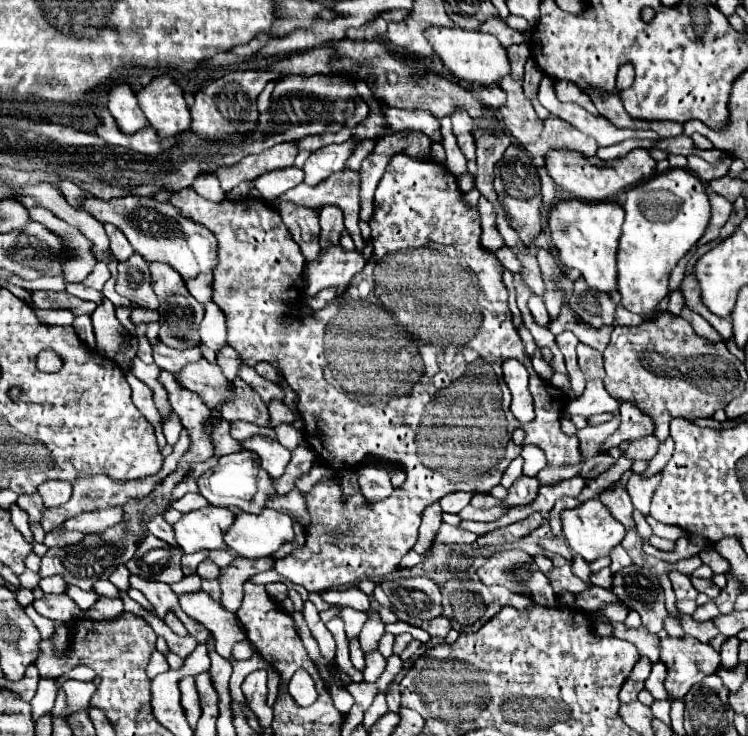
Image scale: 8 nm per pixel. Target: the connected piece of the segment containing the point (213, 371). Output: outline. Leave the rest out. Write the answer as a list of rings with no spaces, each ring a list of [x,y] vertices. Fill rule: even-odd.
[[[208,360],[186,364],[174,378],[190,392],[196,392],[208,408],[214,408],[228,398],[228,380],[220,366],[210,364]]]

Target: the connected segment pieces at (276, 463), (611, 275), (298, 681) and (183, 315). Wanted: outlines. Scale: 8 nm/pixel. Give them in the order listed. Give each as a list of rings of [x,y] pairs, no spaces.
[[[250,436],[250,438],[242,440],[240,446],[242,446],[242,450],[250,450],[250,452],[258,454],[260,464],[270,474],[270,478],[282,476],[282,472],[284,472],[284,468],[288,464],[290,452],[276,438],[270,438],[270,436]]]
[[[566,198],[554,204],[548,214],[548,234],[558,250],[560,262],[566,268],[576,268],[586,284],[610,294],[616,290],[616,250],[620,228],[624,222],[624,210],[612,200],[582,202],[578,198]]]
[[[298,670],[292,676],[292,680],[288,684],[288,692],[296,700],[296,704],[300,704],[300,706],[314,704],[316,696],[318,696],[318,692],[314,688],[314,680],[310,678],[310,674],[306,670]]]
[[[150,262],[152,288],[160,302],[160,340],[172,348],[198,346],[198,340],[180,340],[176,328],[182,322],[200,322],[204,316],[204,306],[190,298],[182,276],[164,262]]]

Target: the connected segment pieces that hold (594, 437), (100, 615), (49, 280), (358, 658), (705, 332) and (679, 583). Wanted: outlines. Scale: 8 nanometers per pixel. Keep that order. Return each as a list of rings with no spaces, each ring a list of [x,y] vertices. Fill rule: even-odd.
[[[612,418],[608,422],[598,424],[597,426],[586,426],[576,432],[576,436],[580,438],[580,446],[582,446],[582,458],[594,458],[596,454],[600,454],[600,446],[614,430],[620,426],[620,418]]]
[[[102,596],[92,610],[83,610],[85,619],[108,620],[108,618],[118,618],[124,612],[124,604],[120,598],[106,598]]]
[[[10,276],[8,282],[14,284],[14,286],[20,286],[20,288],[26,288],[30,292],[34,292],[34,290],[54,290],[54,292],[60,292],[60,290],[66,288],[62,276],[44,276],[44,278],[38,278],[38,280],[20,280],[16,276]]]
[[[358,638],[350,640],[350,660],[352,660],[352,664],[354,664],[356,670],[360,670],[360,672],[364,670],[364,654],[362,654]]]
[[[682,308],[680,316],[690,322],[690,326],[694,328],[694,332],[696,332],[698,336],[702,336],[702,338],[706,338],[706,340],[710,340],[710,342],[720,342],[720,340],[722,340],[722,336],[720,336],[700,314],[696,314],[696,312],[688,310],[688,308]]]
[[[670,572],[670,580],[672,580],[672,586],[674,586],[674,592],[676,592],[676,598],[678,600],[684,600],[684,598],[686,600],[696,600],[698,592],[692,586],[690,576],[680,574],[680,572]]]

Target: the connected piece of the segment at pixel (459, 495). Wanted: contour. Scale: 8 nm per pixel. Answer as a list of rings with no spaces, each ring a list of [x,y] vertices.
[[[452,492],[452,494],[448,494],[448,496],[444,496],[444,498],[440,500],[440,506],[442,506],[444,512],[458,514],[464,506],[470,504],[470,500],[472,500],[474,494],[476,494],[476,492]]]

